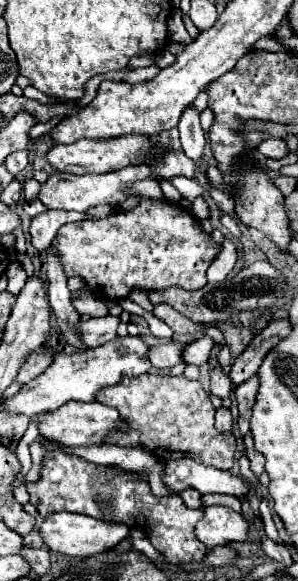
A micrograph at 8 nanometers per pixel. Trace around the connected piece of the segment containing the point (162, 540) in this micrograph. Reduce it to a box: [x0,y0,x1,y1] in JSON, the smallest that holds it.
[27,451,207,565]

